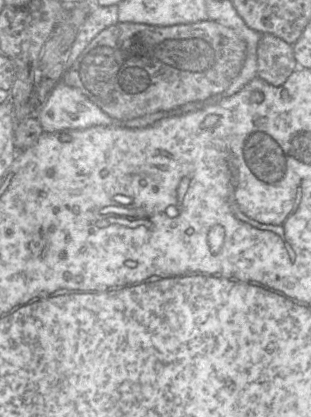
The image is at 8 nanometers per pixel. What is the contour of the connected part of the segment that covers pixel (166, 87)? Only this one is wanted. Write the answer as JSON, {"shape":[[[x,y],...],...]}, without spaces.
{"shape":[[[213,20],[172,26],[118,22],[90,42],[60,82],[80,89],[110,117],[130,120],[222,94],[240,73],[245,58],[245,41],[233,29]]]}

